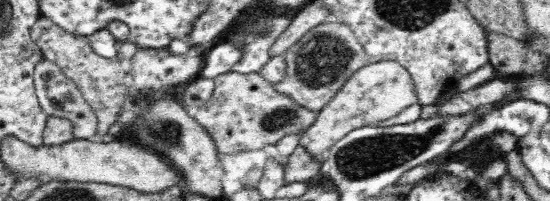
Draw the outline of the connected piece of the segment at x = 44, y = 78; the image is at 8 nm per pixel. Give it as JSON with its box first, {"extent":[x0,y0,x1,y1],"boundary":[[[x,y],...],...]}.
{"extent":[34,59,98,140],"boundary":[[[43,59],[43,62],[35,67],[34,86],[43,111],[48,116],[60,117],[71,123],[70,135],[72,135],[73,140],[89,140],[97,133],[98,117],[95,115],[95,111],[83,97],[76,83],[71,81],[58,65]]]}

